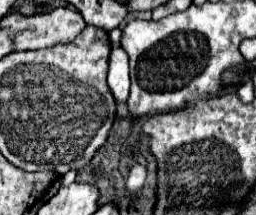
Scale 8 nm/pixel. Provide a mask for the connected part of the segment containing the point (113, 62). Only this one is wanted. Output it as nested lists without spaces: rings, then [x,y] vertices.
[[[114,48],[110,54],[110,70],[108,70],[108,86],[114,94],[116,102],[128,100],[130,78],[128,78],[128,56],[122,48]]]

